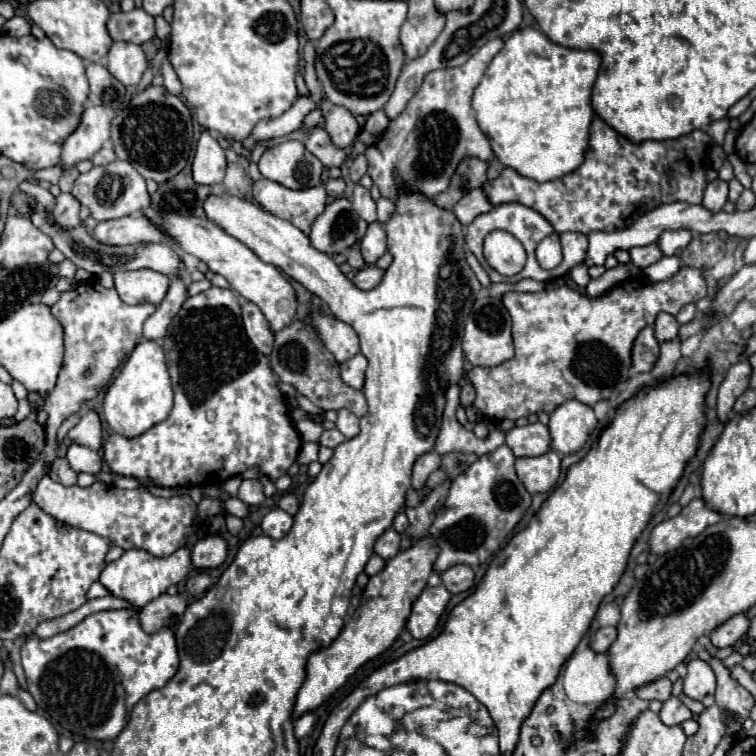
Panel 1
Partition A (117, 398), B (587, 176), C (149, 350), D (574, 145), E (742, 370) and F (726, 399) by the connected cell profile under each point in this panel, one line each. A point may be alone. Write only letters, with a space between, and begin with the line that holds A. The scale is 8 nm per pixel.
A C
B
D
E F

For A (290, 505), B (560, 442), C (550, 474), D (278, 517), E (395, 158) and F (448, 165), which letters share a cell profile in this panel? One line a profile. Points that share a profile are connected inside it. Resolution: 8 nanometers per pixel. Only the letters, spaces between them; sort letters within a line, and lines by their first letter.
A
B
C
D
E F

